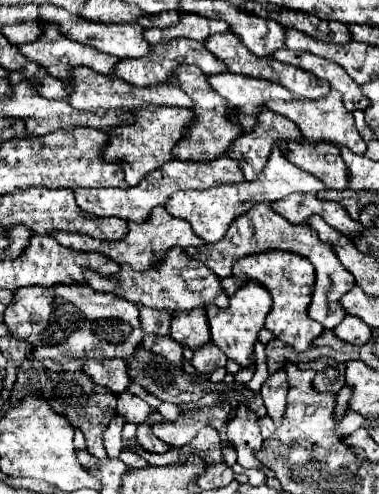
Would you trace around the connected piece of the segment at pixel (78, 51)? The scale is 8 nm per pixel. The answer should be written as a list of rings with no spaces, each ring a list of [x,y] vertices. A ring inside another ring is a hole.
[[[43,24],[43,36],[39,36],[39,40],[33,42],[33,44],[19,46],[19,50],[21,50],[23,56],[27,56],[29,60],[33,60],[39,66],[47,68],[51,76],[61,78],[61,80],[71,80],[73,76],[71,76],[69,70],[73,70],[77,66],[87,66],[87,68],[93,68],[95,72],[101,72],[105,76],[111,76],[113,74],[113,68],[117,66],[117,62],[121,62],[117,56],[109,56],[109,54],[97,52],[91,46],[85,46],[81,42],[75,42],[75,40],[67,38],[65,34],[61,34],[61,30],[59,30],[57,24]]]

